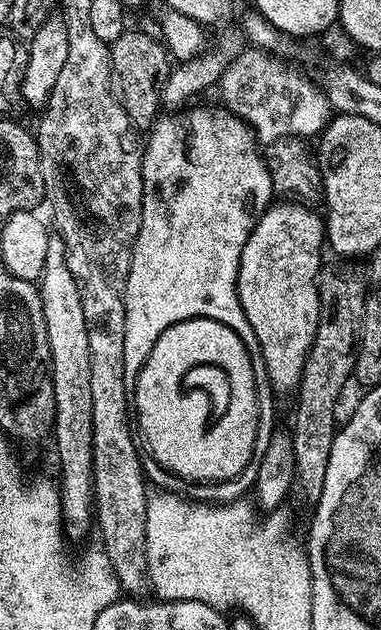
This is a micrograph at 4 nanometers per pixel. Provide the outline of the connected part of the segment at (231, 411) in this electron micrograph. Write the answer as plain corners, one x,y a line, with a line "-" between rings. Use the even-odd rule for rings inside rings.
203,315
198,319
185,319
182,323
168,325
164,333
152,345
152,353
144,361
137,379
132,383
132,411
136,416
136,427
146,438
146,447
154,454
154,459
162,467
167,467
174,475
182,479
195,479
198,485
213,485
228,479
234,479
248,465
254,455
254,446
258,436
258,378
255,376
255,364
252,361
251,346
243,338
241,331
235,330
225,319
-
222,371
226,383
230,386
230,396
226,399
226,408
219,419
210,423
210,414
214,411
214,399
202,387
189,391
186,383
198,373

